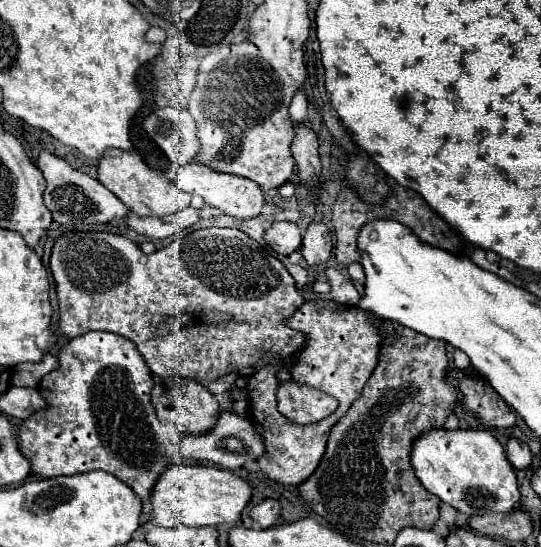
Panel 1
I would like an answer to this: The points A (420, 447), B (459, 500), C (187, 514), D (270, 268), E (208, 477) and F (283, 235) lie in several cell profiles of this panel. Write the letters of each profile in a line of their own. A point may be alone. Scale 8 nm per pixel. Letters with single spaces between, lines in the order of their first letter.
A B
C E
D
F

